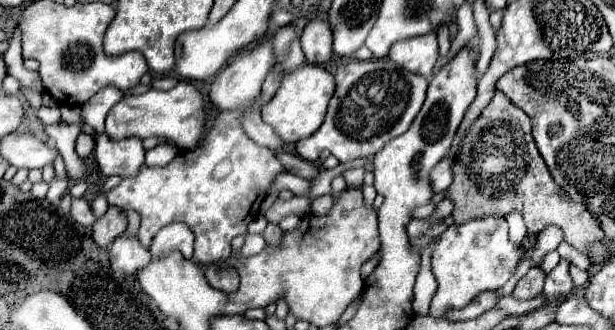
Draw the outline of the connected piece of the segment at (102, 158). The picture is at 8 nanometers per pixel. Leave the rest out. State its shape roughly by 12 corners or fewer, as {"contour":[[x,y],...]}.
{"contour":[[136,136],[96,138],[96,160],[104,176],[136,176],[144,146]]}

